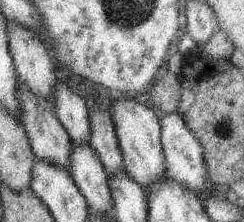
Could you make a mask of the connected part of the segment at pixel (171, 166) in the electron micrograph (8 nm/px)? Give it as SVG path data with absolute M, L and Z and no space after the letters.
M178 112L168 113L159 120L161 143L165 156L165 170L195 193L209 187L209 176L202 145L186 126Z

